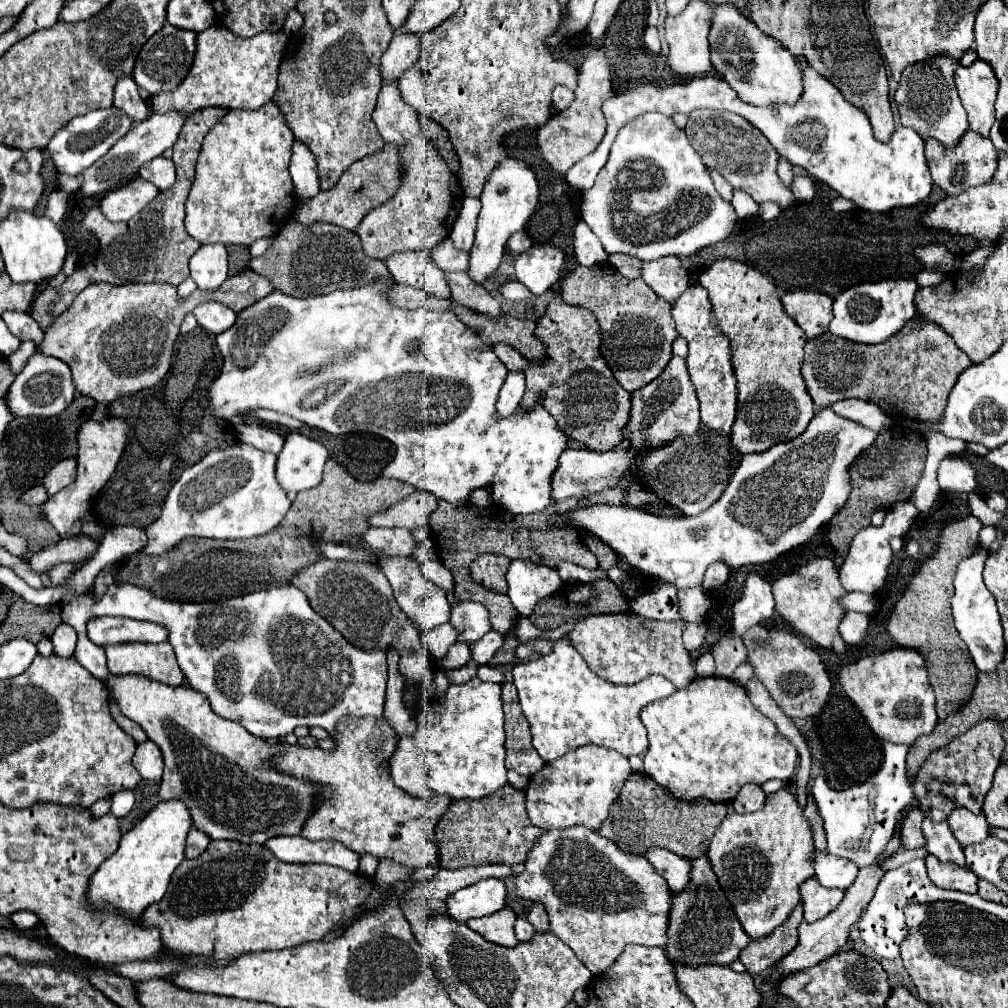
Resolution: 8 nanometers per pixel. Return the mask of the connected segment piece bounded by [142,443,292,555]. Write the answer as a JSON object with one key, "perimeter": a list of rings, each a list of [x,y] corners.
{"perimeter":[[[236,443],[236,445],[232,445],[232,447],[228,447],[228,449],[222,449],[222,451],[210,451],[200,463],[188,467],[188,469],[182,473],[182,477],[174,483],[174,487],[170,489],[170,493],[168,493],[168,497],[166,497],[166,503],[164,503],[164,509],[162,509],[160,519],[146,527],[148,545],[146,545],[142,551],[148,553],[148,555],[161,555],[168,547],[174,547],[178,541],[182,541],[182,539],[186,539],[186,537],[192,537],[192,535],[194,535],[194,537],[210,537],[210,539],[244,539],[244,537],[266,535],[266,533],[270,533],[270,531],[282,521],[282,517],[288,513],[290,507],[292,507],[292,501],[288,499],[288,495],[286,495],[286,491],[280,487],[280,483],[276,483],[276,455],[274,455],[274,453],[266,453],[266,451],[260,451],[260,449],[252,447],[252,445]]]}

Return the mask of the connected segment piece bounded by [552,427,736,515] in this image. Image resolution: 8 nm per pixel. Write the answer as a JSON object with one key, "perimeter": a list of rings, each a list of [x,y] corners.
{"perimeter":[[[700,427],[692,437],[678,435],[660,447],[618,447],[610,451],[572,447],[560,455],[560,463],[552,481],[552,499],[566,501],[574,497],[580,503],[586,503],[594,493],[602,493],[606,489],[622,489],[620,479],[628,477],[638,481],[644,491],[658,495],[666,505],[680,509],[684,515],[698,515],[716,503],[730,483],[728,469],[732,469],[734,453],[736,449],[730,435],[708,427]]]}

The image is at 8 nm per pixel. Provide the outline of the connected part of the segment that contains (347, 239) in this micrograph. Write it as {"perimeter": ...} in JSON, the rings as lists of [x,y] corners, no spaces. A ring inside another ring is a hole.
{"perimeter":[[[288,221],[284,231],[280,231],[280,235],[270,245],[270,249],[264,255],[252,259],[250,267],[258,275],[266,277],[274,285],[274,289],[284,291],[292,297],[332,293],[336,289],[360,287],[380,277],[390,277],[384,263],[364,255],[360,239],[354,231],[346,231],[330,223],[314,223],[304,227],[296,221]]]}

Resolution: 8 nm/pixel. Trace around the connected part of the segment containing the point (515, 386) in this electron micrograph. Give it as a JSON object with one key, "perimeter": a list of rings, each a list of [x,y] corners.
{"perimeter":[[[508,371],[506,383],[498,397],[498,415],[508,417],[512,411],[518,409],[524,395],[524,371]]]}

